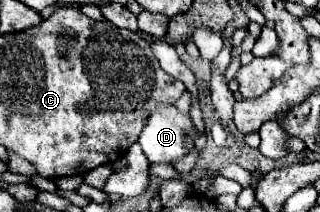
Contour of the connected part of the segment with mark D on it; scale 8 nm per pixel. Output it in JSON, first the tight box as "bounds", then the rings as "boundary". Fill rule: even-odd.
{"bounds":[138,104,194,164],"boundary":[[[162,104],[156,110],[152,110],[152,114],[144,120],[144,128],[138,136],[138,142],[152,164],[154,162],[174,164],[176,160],[180,160],[184,154],[188,154],[194,148],[192,132],[194,132],[194,124],[186,112],[180,112],[174,104]]]}

